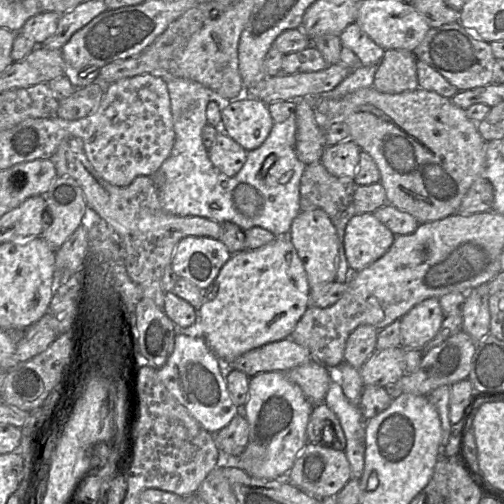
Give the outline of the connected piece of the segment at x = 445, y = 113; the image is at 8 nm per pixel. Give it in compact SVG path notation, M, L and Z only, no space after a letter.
M373 86L370 88L359 89L344 96L341 99L328 99L317 97L312 99L313 109L316 117L327 124L327 128L334 123L343 122L349 128L349 139L356 143L360 149L368 153L375 161L380 171L380 183L385 189L387 204L391 204L401 211L412 215L420 224L434 222L454 215L458 212L461 202L467 191L475 180L483 178L486 168L487 144L477 129L477 123L473 122L466 115L466 111L454 105L449 98L442 97L435 92L430 92L422 88L405 91L397 94L382 93Z

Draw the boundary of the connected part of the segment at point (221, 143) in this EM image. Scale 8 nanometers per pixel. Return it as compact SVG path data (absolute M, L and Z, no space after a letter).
M219 128L214 144L208 149L208 155L220 172L233 177L245 164L247 151Z

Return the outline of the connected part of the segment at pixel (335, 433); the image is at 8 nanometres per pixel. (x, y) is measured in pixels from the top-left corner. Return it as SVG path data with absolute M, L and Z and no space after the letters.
M323 402L314 405L307 424L308 443L344 451L346 438L334 412Z

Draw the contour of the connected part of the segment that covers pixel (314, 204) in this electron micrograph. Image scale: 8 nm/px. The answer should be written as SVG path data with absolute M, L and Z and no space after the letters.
M320 161L307 165L300 181L300 210L323 210L336 229L338 237L338 265L335 282L337 283L347 283L352 271L345 255L344 236L348 222L356 215L353 197L357 187L353 178L331 175Z

